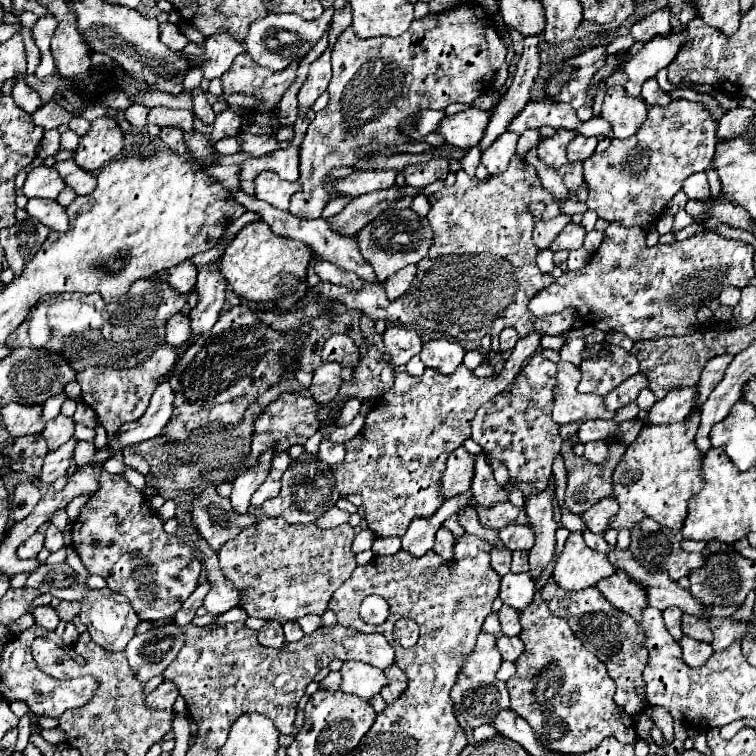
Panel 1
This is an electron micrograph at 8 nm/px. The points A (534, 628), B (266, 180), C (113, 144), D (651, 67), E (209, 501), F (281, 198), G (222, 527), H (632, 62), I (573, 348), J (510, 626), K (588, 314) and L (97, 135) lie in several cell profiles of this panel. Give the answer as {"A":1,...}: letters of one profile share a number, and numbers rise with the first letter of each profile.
{"A":1,"B":2,"C":3,"D":4,"E":5,"F":2,"G":5,"H":4,"I":6,"J":7,"K":8,"L":3}

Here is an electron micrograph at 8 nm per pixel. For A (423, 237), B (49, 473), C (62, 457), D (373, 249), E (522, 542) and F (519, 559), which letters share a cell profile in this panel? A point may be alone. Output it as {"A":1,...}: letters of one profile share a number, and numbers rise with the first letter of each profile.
{"A":1,"B":2,"C":2,"D":1,"E":3,"F":4}

